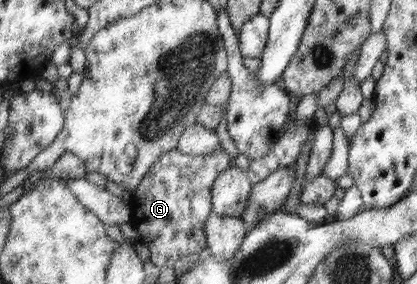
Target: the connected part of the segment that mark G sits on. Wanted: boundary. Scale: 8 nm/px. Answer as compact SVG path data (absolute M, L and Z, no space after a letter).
M219 147L217 152L211 155L201 155L193 157L191 155L182 154L179 151L172 150L164 153L147 172L145 179L141 181L137 189L132 191L133 199L131 199L130 209L133 212L132 220L129 221L139 232L140 243L147 245L147 249L151 252L151 263L157 267L173 266L176 261L189 257L194 253L201 253L207 247L205 224L212 212L212 187L215 180L227 168L232 167L229 156Z

